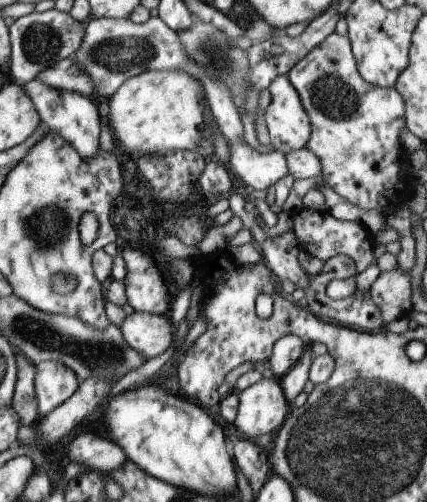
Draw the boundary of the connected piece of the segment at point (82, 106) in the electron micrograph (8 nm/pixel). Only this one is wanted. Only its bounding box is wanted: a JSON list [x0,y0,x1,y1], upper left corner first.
[22,78,101,158]

